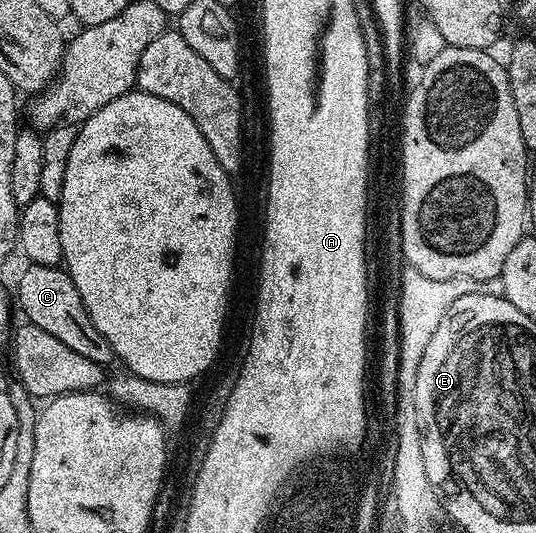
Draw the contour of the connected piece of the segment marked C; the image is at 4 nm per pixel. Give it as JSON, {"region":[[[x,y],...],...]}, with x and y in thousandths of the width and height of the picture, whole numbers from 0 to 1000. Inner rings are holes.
{"region":[[[62,495],[50,497],[50,501],[50,507],[34,522],[34,552],[30,544],[30,567],[32,572],[34,567],[41,572],[41,582],[49,587],[47,602],[67,615],[82,615],[82,623],[104,630],[104,638],[127,645],[127,653],[134,653],[134,660],[149,660],[149,668],[159,668],[162,675],[192,683],[211,681],[215,668],[209,660],[209,645],[201,645],[201,638],[194,638],[194,630],[187,630],[187,615],[179,615],[179,608],[172,608],[172,593],[164,593],[164,585],[157,578],[157,563],[149,563],[149,548],[142,548],[142,533],[121,505]]]}

